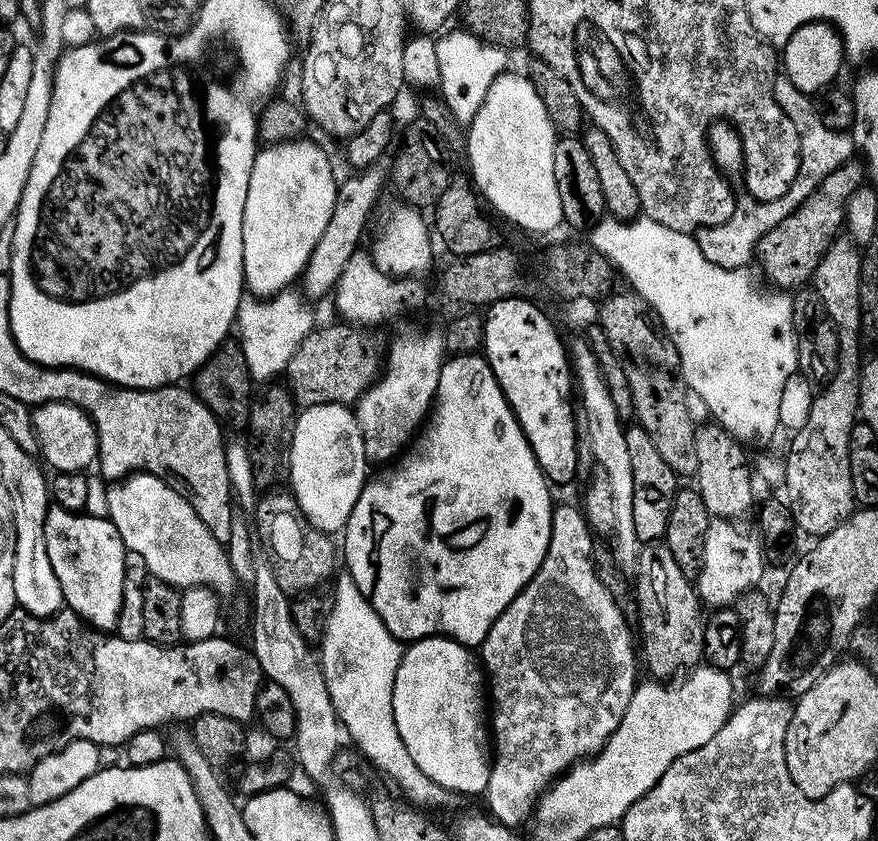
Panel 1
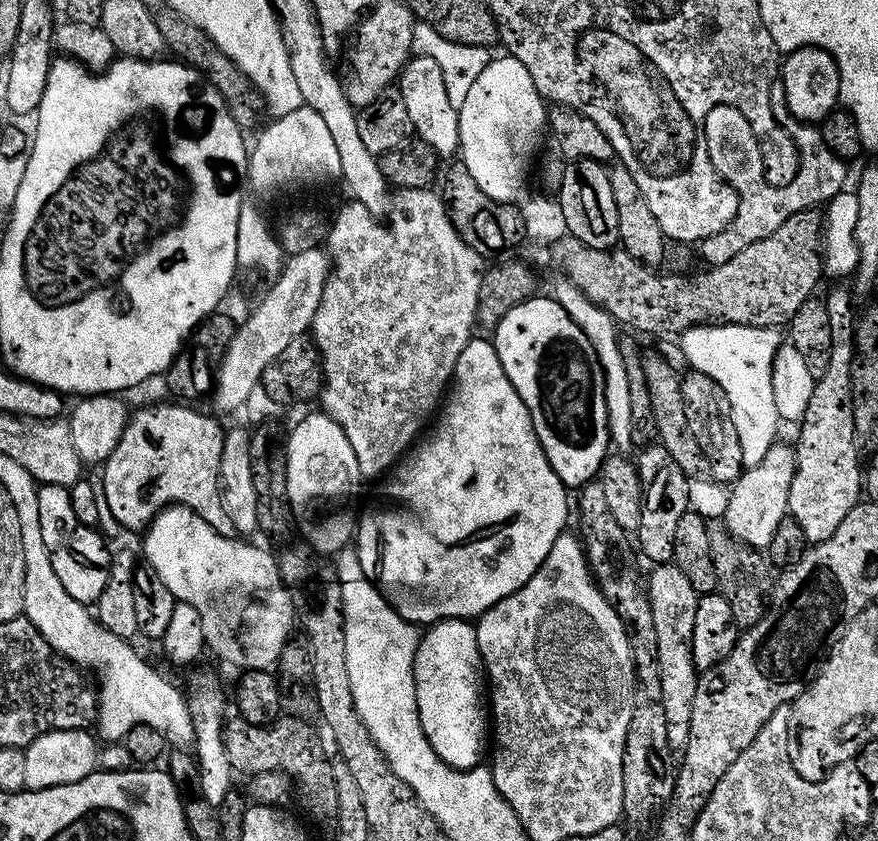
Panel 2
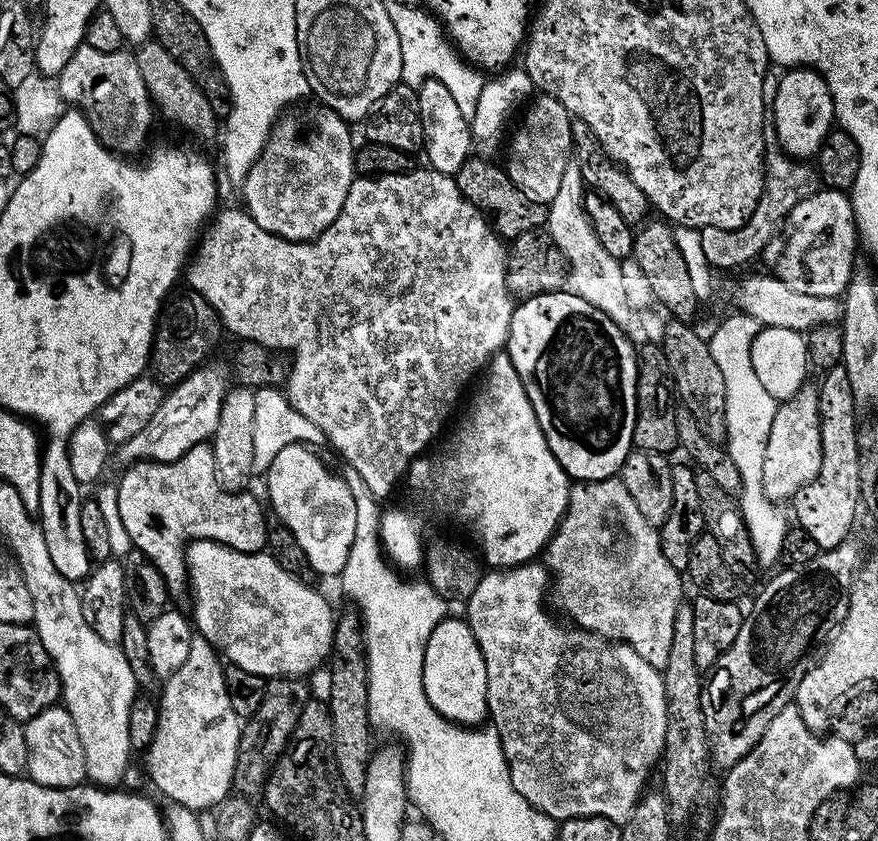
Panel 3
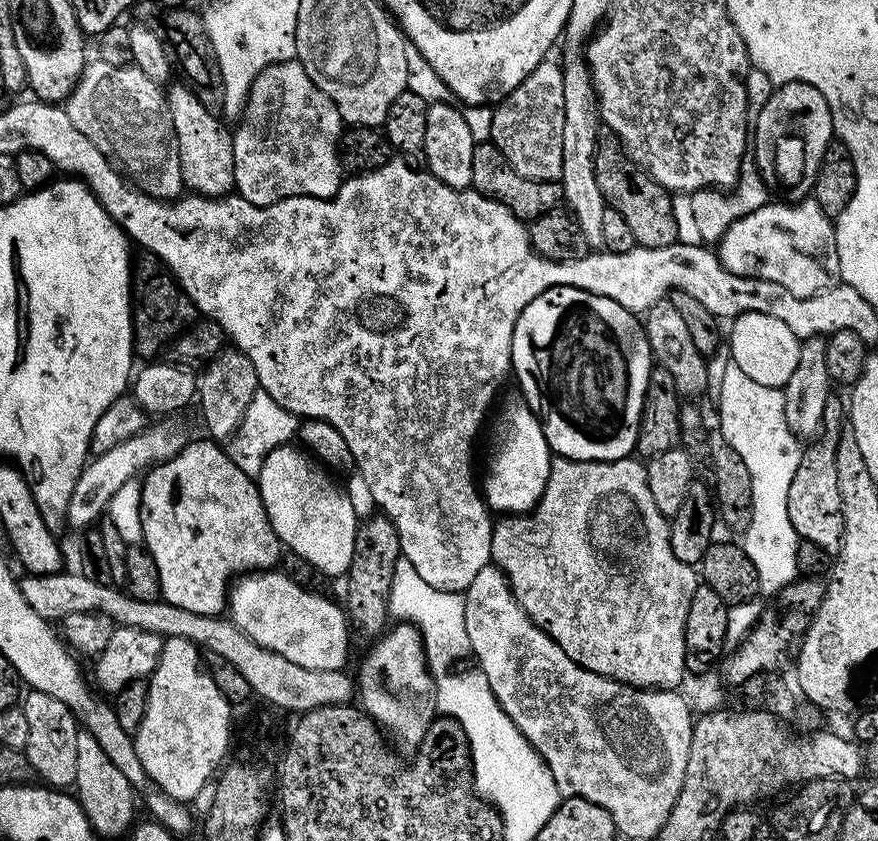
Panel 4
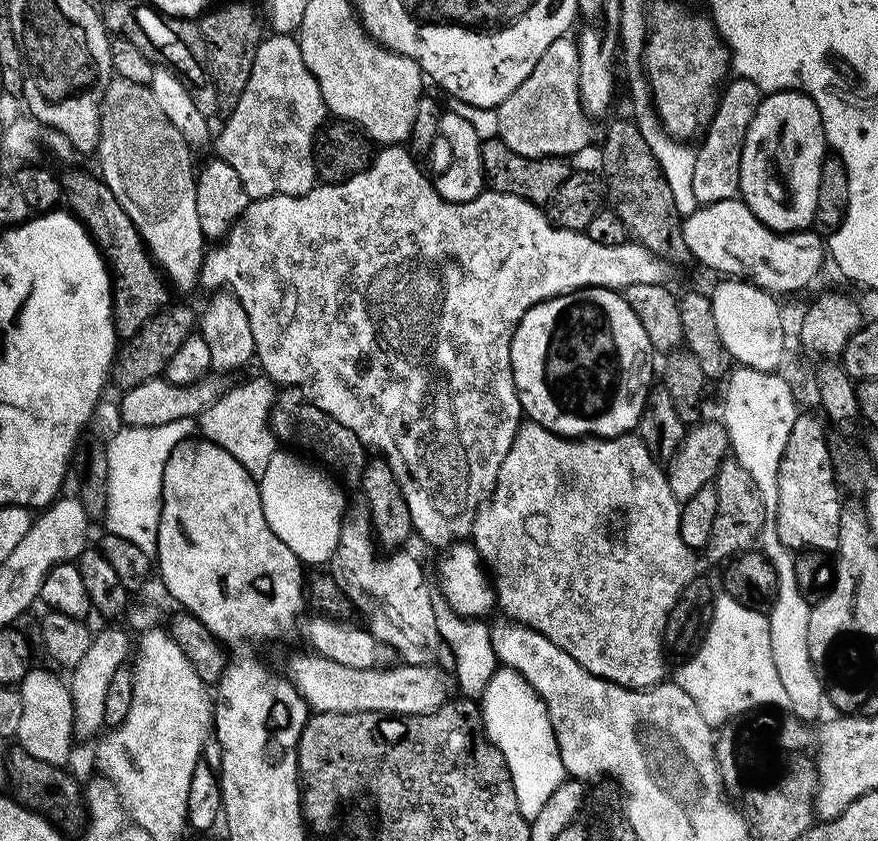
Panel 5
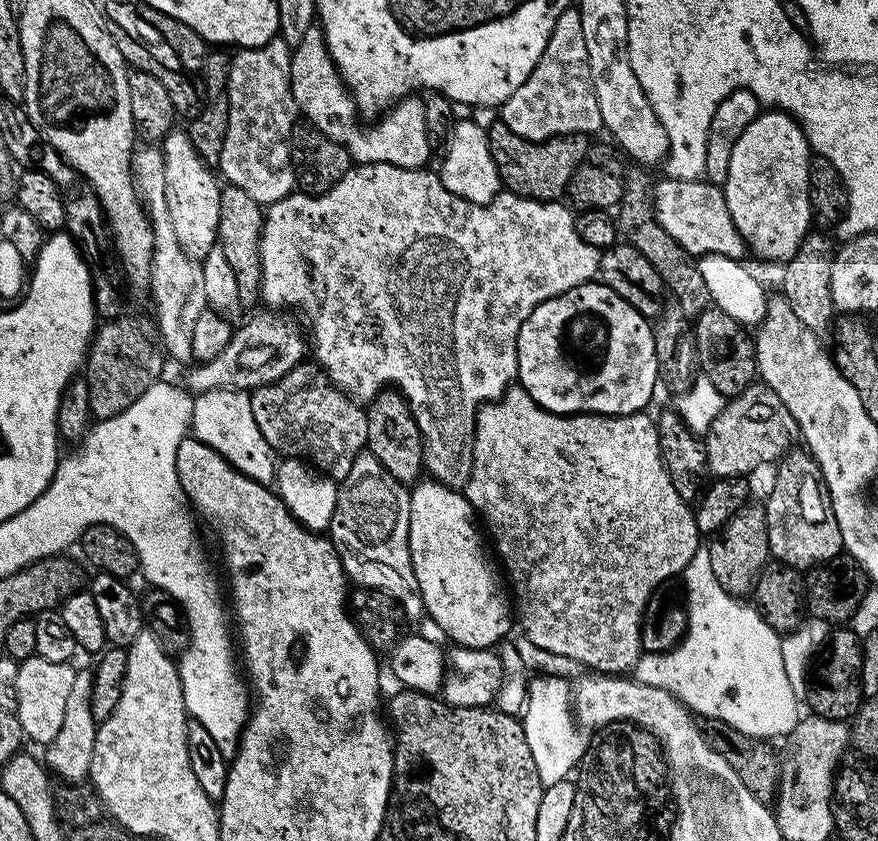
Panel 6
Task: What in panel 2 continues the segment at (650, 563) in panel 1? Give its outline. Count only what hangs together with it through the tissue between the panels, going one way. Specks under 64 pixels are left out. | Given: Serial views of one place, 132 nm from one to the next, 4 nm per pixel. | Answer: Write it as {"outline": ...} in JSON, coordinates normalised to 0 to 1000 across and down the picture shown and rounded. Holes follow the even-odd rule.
{"outline":[[[769,671],[746,672],[736,687],[749,765],[749,794],[754,817],[754,838],[759,850],[759,869],[764,893],[776,893],[785,878],[786,853],[796,800],[789,787],[789,749],[792,727],[797,706],[782,691],[781,683]]]}

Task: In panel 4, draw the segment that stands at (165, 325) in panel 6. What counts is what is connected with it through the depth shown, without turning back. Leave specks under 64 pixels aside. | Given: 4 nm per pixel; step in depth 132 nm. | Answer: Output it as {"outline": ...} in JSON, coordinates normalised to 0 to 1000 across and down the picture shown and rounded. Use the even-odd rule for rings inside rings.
{"outline":[[[109,69],[97,75],[91,96],[79,112],[75,127],[80,136],[80,145],[121,183],[121,188],[136,205],[145,212],[156,226],[173,233],[177,238],[195,240],[211,227],[207,216],[207,197],[203,193],[203,174],[198,159],[198,145],[194,140],[194,126],[188,106],[179,96],[166,93],[162,83],[150,76],[144,78],[125,78],[125,74],[116,74]]]}

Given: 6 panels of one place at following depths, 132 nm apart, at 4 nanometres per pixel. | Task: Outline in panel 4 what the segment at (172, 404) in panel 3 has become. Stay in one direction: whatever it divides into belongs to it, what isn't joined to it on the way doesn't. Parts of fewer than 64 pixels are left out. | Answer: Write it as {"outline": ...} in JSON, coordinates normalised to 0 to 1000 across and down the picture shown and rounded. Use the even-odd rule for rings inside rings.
{"outline":[[[182,497],[156,518],[149,518],[144,526],[134,526],[134,530],[106,541],[97,552],[93,564],[89,564],[89,573],[84,573],[84,587],[80,587],[76,627],[99,629],[117,609],[120,612],[130,587],[139,583],[145,571],[156,567],[159,559],[162,561],[203,541],[215,526],[214,509],[205,497]]]}

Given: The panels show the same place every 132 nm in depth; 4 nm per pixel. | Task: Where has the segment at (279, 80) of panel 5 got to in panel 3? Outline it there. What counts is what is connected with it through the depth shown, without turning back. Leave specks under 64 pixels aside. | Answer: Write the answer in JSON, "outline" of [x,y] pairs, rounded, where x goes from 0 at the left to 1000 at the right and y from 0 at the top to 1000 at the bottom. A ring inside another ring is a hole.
{"outline":[[[361,127],[355,138],[355,157],[345,162],[342,158],[342,147],[337,143],[320,140],[314,144],[310,158],[305,161],[303,174],[298,183],[285,197],[285,207],[280,207],[280,216],[276,221],[278,228],[277,246],[282,257],[313,281],[320,281],[334,288],[355,285],[366,281],[383,260],[390,254],[390,245],[394,245],[394,231],[399,231],[401,215],[407,213],[405,176],[401,171],[401,157],[397,144],[392,143],[375,128]]]}

